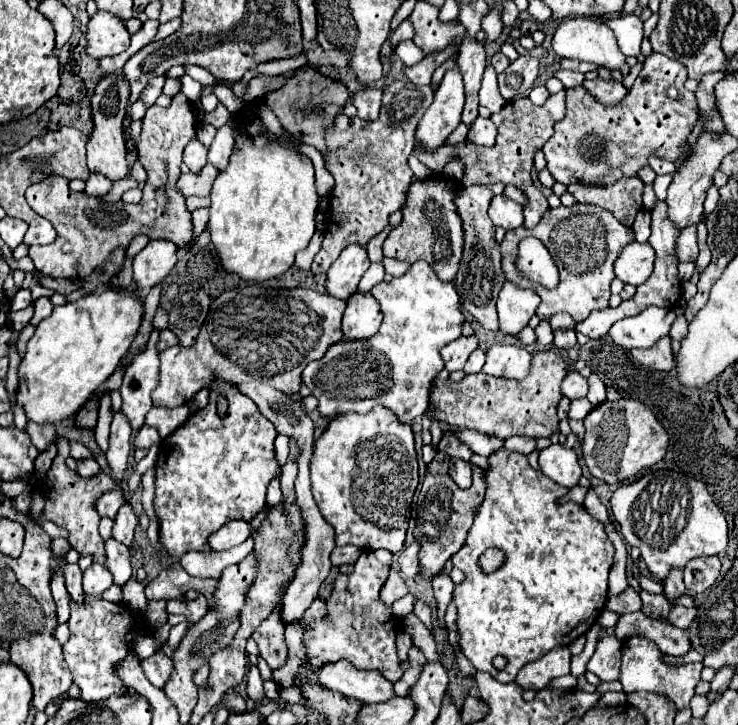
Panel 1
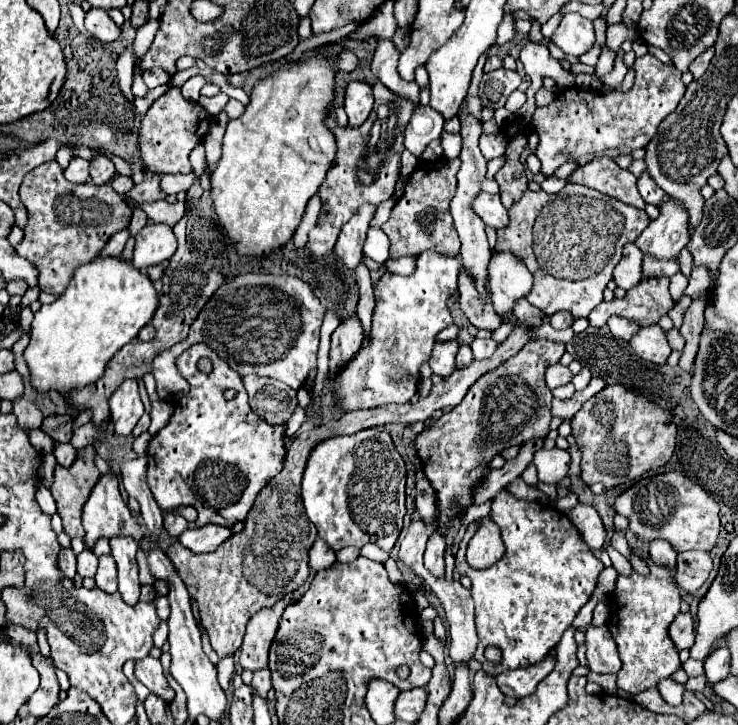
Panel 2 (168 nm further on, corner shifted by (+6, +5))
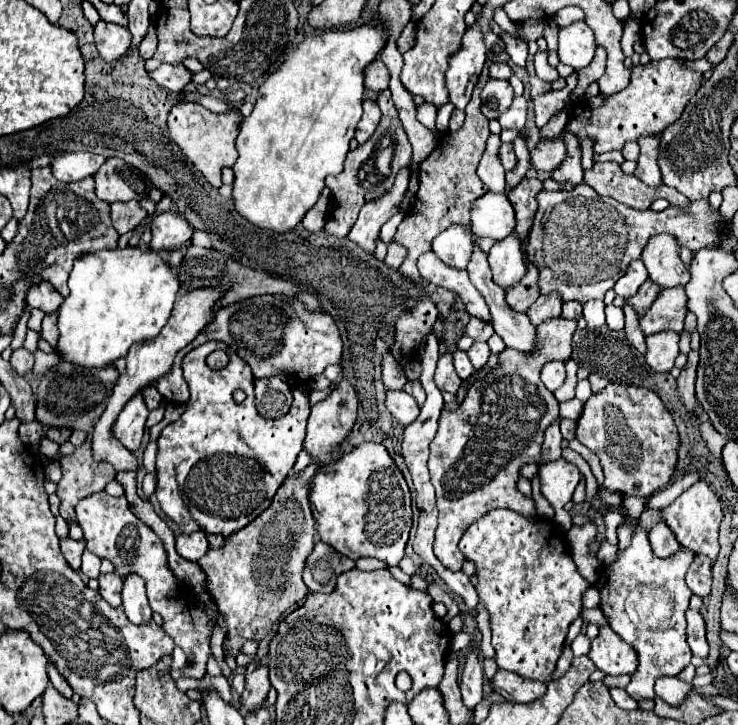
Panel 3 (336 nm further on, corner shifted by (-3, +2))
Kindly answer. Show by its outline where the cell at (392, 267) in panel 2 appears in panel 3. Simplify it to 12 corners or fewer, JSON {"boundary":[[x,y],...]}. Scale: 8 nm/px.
{"boundary":[[433,252],[417,260],[427,282],[453,290],[471,316],[489,320],[467,270],[443,264]]}

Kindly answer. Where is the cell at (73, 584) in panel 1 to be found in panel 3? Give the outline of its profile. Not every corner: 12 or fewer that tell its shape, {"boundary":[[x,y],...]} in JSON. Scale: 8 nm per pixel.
{"boundary":[[61,540],[65,560],[79,572],[85,542]]}

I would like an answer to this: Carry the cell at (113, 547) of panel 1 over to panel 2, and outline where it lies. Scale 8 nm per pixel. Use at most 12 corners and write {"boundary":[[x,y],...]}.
{"boundary":[[112,555],[100,557],[98,589],[116,593],[118,579]]}

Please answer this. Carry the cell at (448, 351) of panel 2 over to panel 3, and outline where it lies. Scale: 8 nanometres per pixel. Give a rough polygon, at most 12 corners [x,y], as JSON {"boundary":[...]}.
{"boundary":[[441,354],[435,370],[439,390],[457,394],[461,378],[451,354]]}

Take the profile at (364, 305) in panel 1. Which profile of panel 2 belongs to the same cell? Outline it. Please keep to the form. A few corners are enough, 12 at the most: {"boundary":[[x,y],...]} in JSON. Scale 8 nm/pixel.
{"boundary":[[358,317],[332,333],[330,379],[352,361],[362,345]]}

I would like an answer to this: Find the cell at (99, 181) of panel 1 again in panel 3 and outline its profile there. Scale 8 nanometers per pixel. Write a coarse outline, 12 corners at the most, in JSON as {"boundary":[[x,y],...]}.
{"boundary":[[69,152],[51,164],[61,182],[93,176],[103,156]]}

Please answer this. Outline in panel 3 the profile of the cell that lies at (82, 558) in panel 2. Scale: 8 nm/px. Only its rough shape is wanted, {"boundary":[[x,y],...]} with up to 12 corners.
{"boundary":[[85,550],[81,572],[87,578],[99,578],[101,560]]}

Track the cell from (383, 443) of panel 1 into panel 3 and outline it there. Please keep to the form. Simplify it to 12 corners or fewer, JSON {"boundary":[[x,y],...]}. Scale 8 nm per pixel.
{"boundary":[[383,444],[321,466],[311,486],[323,542],[399,564],[407,482]]}

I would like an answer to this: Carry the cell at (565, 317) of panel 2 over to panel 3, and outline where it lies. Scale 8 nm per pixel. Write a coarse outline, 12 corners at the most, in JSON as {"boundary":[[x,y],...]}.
{"boundary":[[563,302],[563,318],[581,318],[579,302]]}

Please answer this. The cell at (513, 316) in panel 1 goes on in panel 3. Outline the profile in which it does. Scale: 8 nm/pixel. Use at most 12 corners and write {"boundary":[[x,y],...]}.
{"boundary":[[515,234],[489,250],[493,282],[503,290],[519,284],[527,264]]}

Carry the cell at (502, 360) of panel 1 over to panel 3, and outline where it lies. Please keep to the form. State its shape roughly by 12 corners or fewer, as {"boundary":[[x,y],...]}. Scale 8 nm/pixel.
{"boundary":[[475,342],[467,354],[475,368],[491,356],[487,342]]}

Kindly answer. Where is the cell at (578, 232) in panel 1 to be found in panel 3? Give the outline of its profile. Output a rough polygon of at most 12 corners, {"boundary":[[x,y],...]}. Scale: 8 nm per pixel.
{"boundary":[[579,184],[537,194],[541,294],[603,300],[653,234],[693,252],[721,214],[635,210]]}

